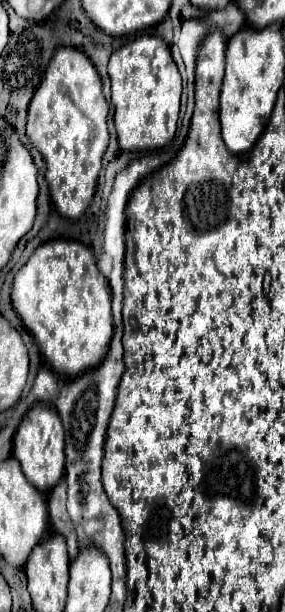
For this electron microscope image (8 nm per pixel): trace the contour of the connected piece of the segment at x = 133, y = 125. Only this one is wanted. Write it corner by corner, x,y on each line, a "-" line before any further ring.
140,36
110,56
108,74
120,148
138,152
166,146
176,134
182,94
180,72
172,62
170,46
160,36

